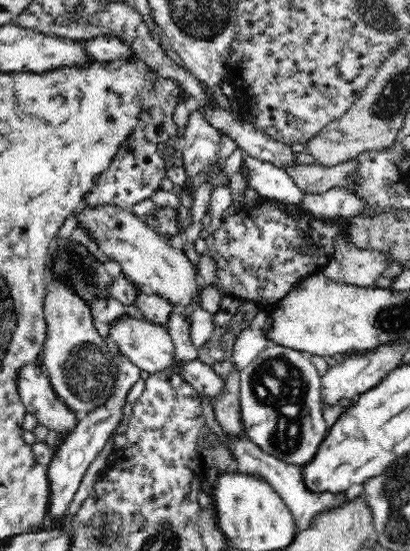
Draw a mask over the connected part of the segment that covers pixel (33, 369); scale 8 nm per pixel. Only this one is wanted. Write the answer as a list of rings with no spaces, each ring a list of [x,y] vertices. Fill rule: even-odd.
[[[39,363],[23,366],[19,372],[20,398],[29,414],[48,430],[69,434],[78,425],[79,416],[58,397],[51,380]]]

